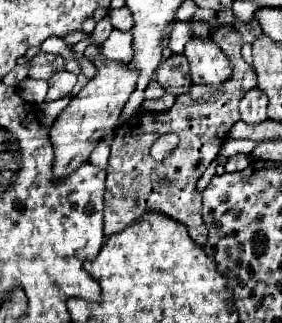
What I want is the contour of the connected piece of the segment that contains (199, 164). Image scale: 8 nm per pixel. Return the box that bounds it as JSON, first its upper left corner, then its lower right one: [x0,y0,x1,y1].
[103,27,257,247]

